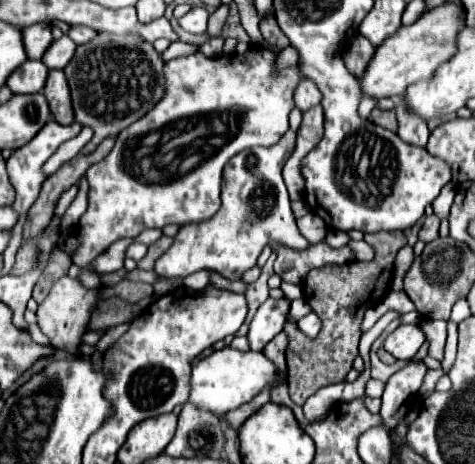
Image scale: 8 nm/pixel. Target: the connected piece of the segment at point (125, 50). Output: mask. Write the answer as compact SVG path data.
M98 32L96 38L90 40L90 44L82 44L76 48L72 60L64 68L70 96L72 96L72 110L74 110L74 122L80 126L90 126L94 130L92 142L88 144L92 150L96 148L100 138L116 136L126 126L130 126L134 120L140 120L142 114L150 110L150 106L156 106L158 100L164 96L164 66L166 62L154 48L136 48L138 40L114 40L114 34Z

